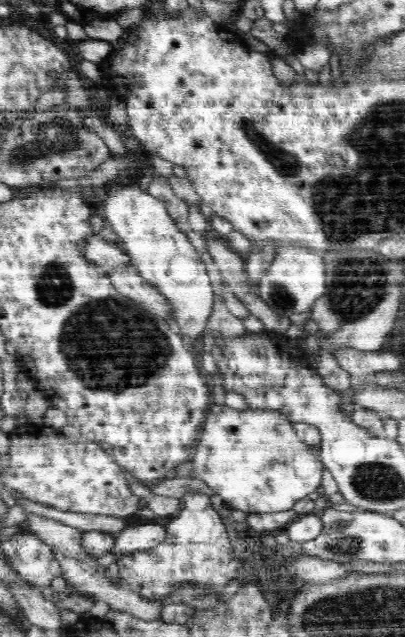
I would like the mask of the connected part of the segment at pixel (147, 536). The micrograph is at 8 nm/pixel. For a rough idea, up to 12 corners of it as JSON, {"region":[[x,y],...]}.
{"region":[[157,520],[128,526],[114,534],[111,552],[118,561],[165,539]]}

